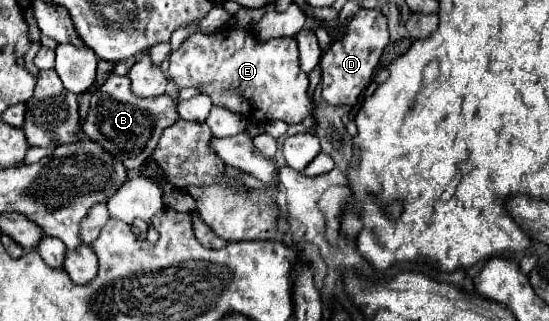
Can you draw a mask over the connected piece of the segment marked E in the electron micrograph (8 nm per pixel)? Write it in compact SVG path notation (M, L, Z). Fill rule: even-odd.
M226 28L216 34L192 34L182 46L170 54L168 76L180 86L202 84L202 92L212 98L216 106L226 106L238 112L244 118L256 120L282 120L286 124L298 124L314 114L314 100L308 94L308 74L300 68L298 58L298 42L294 38L274 38L268 42L260 42L252 32L242 28Z

